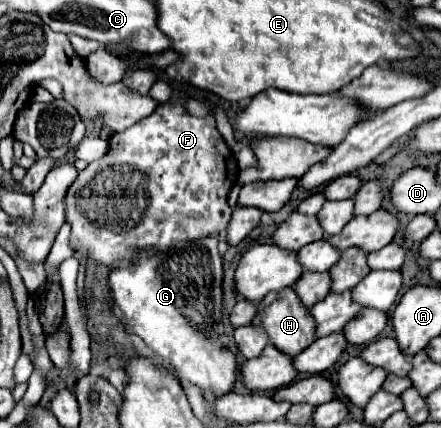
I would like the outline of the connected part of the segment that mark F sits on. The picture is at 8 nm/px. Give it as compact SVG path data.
M166 102L166 104L158 104L156 106L156 112L152 112L150 116L146 116L144 120L136 122L132 128L126 128L124 132L118 132L110 138L110 150L104 158L92 162L86 170L82 170L76 178L76 182L70 186L68 194L66 194L66 222L72 224L72 248L74 250L84 250L84 252L90 252L92 258L96 262L102 262L106 266L116 266L118 262L122 260L128 260L132 256L132 250L134 248L146 248L146 246L154 246L158 250L164 250L164 248L170 248L174 246L176 242L180 240L198 240L202 236L208 236L208 234L218 234L222 230L226 230L228 226L228 220L232 216L232 208L228 206L228 192L232 190L232 186L236 184L236 178L238 178L238 164L236 164L236 158L232 154L232 150L226 146L224 138L218 134L216 130L216 124L214 124L214 116L208 114L208 116L192 116L182 102Z

